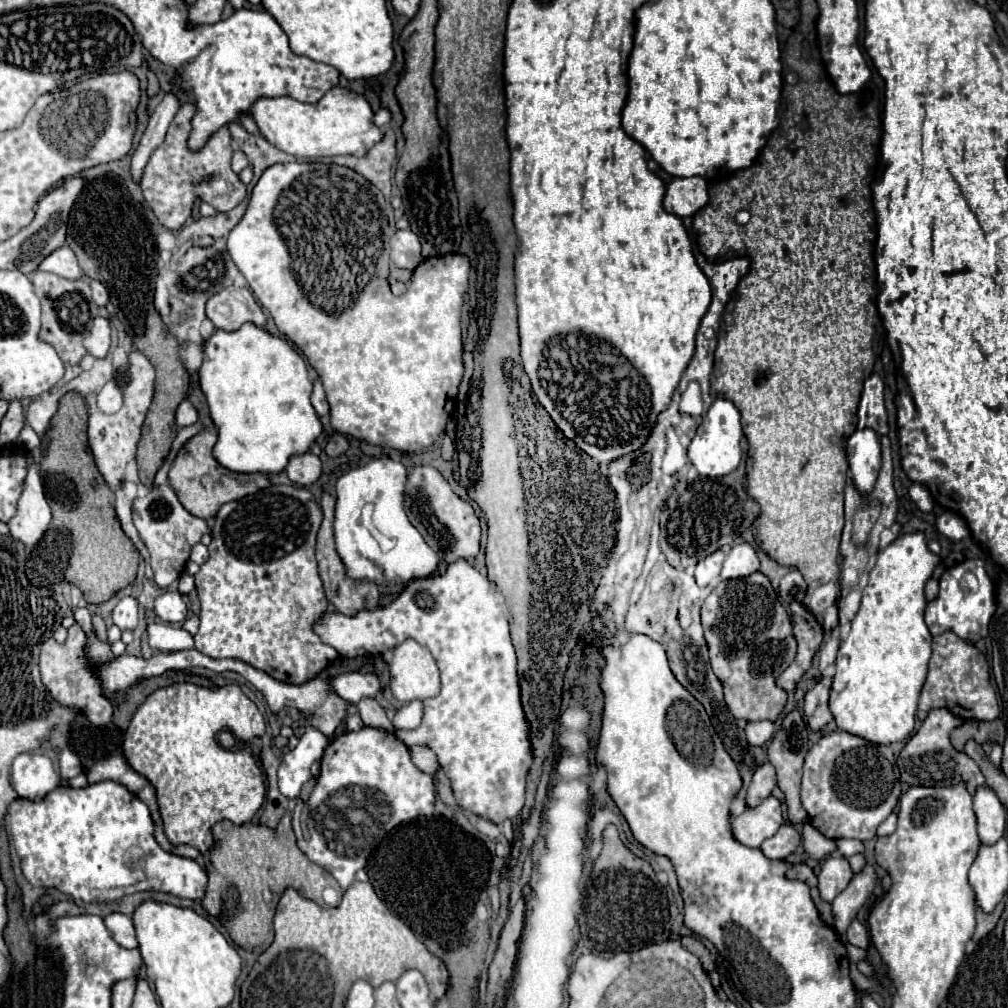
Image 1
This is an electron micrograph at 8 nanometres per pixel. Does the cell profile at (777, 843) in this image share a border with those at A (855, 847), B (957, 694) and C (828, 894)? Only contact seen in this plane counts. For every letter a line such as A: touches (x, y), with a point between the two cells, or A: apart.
A: apart
B: apart
C: apart

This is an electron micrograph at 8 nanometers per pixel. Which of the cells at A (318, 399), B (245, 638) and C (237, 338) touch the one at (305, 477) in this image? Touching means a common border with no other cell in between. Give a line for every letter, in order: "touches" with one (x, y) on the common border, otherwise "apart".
A: apart
B: touches (298, 484)
C: touches (292, 455)

